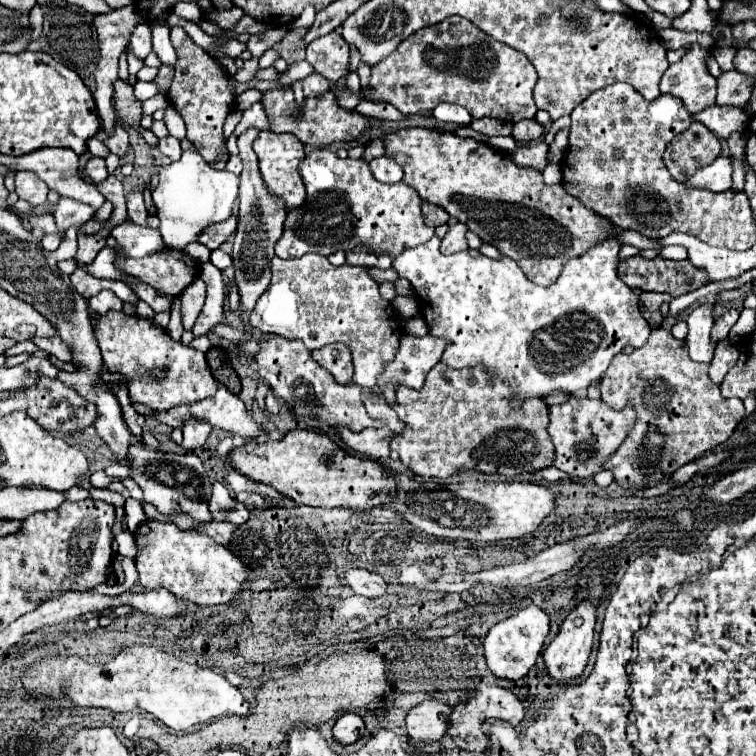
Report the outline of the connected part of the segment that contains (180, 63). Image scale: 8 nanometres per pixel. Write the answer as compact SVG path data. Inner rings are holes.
M172 27L172 45L176 49L176 77L168 91L172 107L182 115L186 123L188 141L196 147L196 151L204 157L204 161L214 163L218 155L224 151L224 119L230 111L234 111L234 95L228 91L228 75L202 47L198 47L182 27Z

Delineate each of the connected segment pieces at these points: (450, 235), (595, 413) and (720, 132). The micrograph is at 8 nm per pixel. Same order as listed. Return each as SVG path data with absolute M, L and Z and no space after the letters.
M462 223L450 227L446 237L442 239L442 245L440 245L442 253L444 255L452 255L452 253L458 253L458 251L466 251L468 249L468 243L466 243L466 237L464 237L466 231L468 229Z
M570 397L566 403L550 407L550 427L548 433L556 447L556 467L570 477L586 479L594 473L602 471L604 461L620 447L626 439L628 431L636 421L636 411L632 407L624 407L622 411L610 409L602 399L578 399Z
M710 107L710 109L704 109L700 113L694 115L696 121L704 123L712 133L716 133L718 137L728 137L730 133L734 131L742 131L742 115L744 111L740 107Z

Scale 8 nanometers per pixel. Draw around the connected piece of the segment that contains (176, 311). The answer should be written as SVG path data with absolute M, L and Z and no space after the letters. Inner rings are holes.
M174 297L174 307L171 309L167 332L174 341L180 341L180 337L184 333L184 328L182 327L181 301L178 297Z

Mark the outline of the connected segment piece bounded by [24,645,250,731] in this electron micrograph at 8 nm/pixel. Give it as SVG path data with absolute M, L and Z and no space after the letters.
M136 645L136 647L126 647L122 653L118 653L112 661L106 665L90 665L80 657L50 657L46 661L36 663L32 669L24 673L24 687L32 691L34 695L50 697L50 699L60 699L66 695L74 703L82 707L106 707L116 713L130 713L134 709L148 711L152 713L158 721L168 725L174 731L186 731L194 725L200 723L210 723L212 719L228 717L228 715L248 715L250 713L250 703L242 697L240 689L230 685L224 675L202 669L198 665L190 665L186 661L176 659L172 653L164 653L156 647L148 645Z

